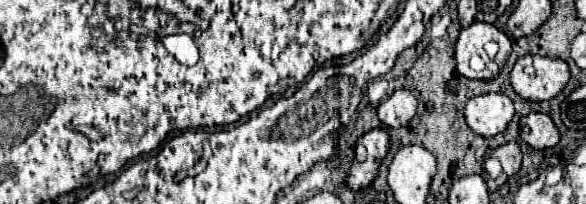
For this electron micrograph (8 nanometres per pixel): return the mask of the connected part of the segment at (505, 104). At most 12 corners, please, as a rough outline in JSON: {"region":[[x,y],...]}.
{"region":[[502,92],[472,96],[464,118],[486,138],[504,132],[514,116]]}

